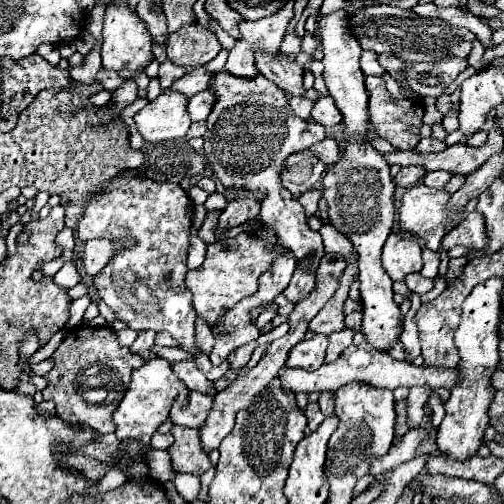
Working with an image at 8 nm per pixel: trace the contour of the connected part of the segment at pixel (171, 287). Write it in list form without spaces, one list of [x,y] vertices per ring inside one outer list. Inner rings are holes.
[[[131,172],[117,176],[107,182],[87,204],[83,218],[77,224],[77,236],[83,240],[89,238],[123,238],[133,236],[137,240],[135,248],[119,252],[111,264],[107,264],[97,276],[93,276],[93,286],[97,290],[97,298],[103,300],[117,316],[117,320],[127,322],[131,330],[155,330],[169,332],[181,350],[189,354],[195,366],[207,376],[207,380],[217,382],[229,370],[229,362],[223,360],[217,368],[213,368],[209,356],[195,346],[195,310],[191,304],[191,294],[183,288],[187,274],[187,248],[189,248],[189,228],[193,218],[193,202],[187,192],[179,184],[157,184],[149,178],[133,176]]]

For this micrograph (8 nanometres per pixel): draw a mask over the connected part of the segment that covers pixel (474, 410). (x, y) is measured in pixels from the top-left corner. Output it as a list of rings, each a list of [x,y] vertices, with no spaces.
[[[493,276],[477,284],[463,302],[463,314],[455,330],[455,348],[459,350],[459,384],[451,390],[451,398],[445,402],[445,418],[437,430],[437,446],[443,454],[455,460],[469,460],[483,444],[483,434],[489,424],[489,406],[493,402],[491,376],[497,368],[497,344],[499,344],[499,316],[501,316],[501,290],[503,278]]]

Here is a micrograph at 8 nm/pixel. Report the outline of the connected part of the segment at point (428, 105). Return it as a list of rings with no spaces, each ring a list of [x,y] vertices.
[[[426,97],[423,99],[422,102],[425,108],[423,122],[428,124],[429,126],[433,126],[436,123],[442,123],[443,115],[439,112],[436,107],[436,99]]]

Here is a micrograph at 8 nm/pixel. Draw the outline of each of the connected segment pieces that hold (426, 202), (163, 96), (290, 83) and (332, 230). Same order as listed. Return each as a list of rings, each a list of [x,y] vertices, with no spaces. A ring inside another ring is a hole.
[[[417,184],[409,190],[405,190],[403,200],[401,200],[401,208],[399,208],[399,216],[397,216],[399,228],[411,236],[419,236],[429,250],[439,250],[447,224],[461,214],[461,210],[447,212],[447,208],[445,208],[447,200],[449,200],[449,194],[445,190],[435,190],[435,188],[429,188],[425,184]]]
[[[163,90],[153,102],[149,102],[137,116],[137,130],[145,136],[145,142],[163,142],[183,138],[191,126],[187,116],[189,98],[175,90]]]
[[[255,52],[255,62],[259,72],[263,72],[263,76],[275,82],[281,90],[303,96],[303,68],[297,64],[293,54]]]
[[[325,224],[321,228],[321,236],[323,236],[323,244],[325,244],[325,250],[331,252],[331,254],[339,254],[339,256],[349,256],[353,252],[353,244],[347,240],[345,234],[341,234],[335,226],[331,224]]]

